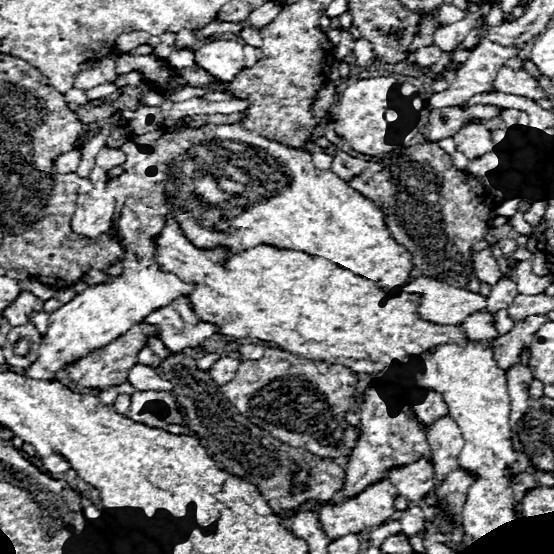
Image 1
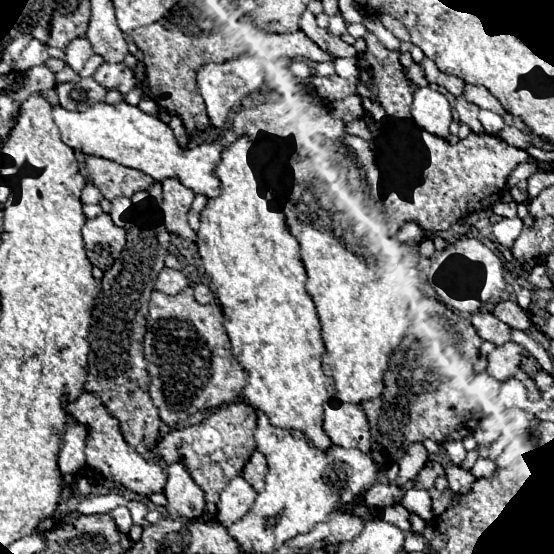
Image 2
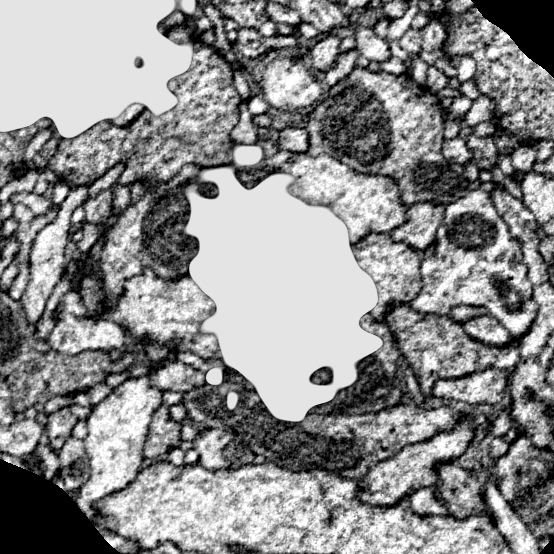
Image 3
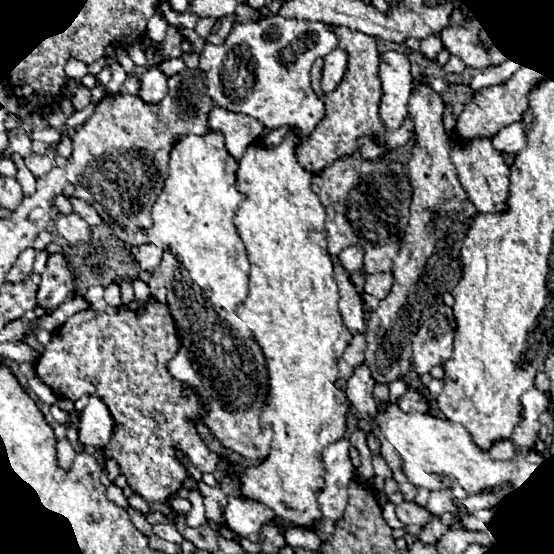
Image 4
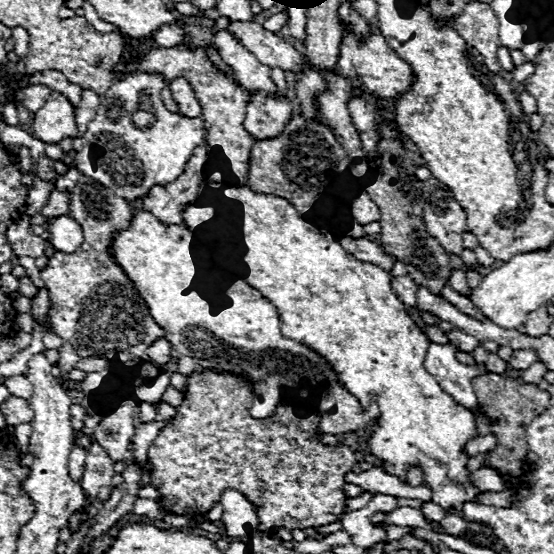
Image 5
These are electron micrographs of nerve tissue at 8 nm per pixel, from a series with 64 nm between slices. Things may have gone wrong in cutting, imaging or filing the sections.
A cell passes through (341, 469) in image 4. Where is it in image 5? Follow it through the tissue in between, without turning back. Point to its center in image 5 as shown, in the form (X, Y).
(440, 360)

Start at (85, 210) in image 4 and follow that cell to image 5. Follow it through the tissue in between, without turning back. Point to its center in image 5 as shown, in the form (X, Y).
(90, 365)

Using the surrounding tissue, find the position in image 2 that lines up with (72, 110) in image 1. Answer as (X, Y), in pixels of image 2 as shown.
(302, 19)

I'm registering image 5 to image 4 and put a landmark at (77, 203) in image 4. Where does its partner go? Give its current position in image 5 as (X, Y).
(71, 364)

